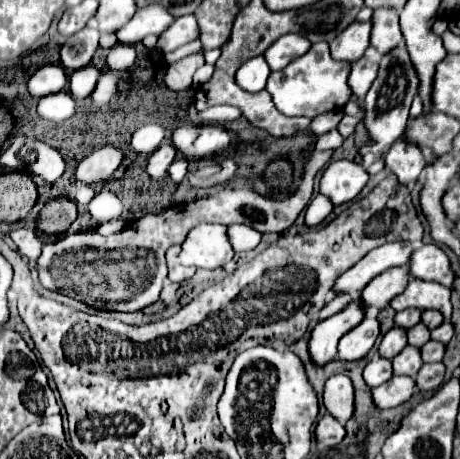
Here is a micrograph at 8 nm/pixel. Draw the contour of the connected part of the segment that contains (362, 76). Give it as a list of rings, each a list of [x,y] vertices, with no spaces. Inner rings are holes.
[[[361,57],[359,61],[353,63],[351,67],[351,75],[349,75],[349,85],[353,89],[353,93],[359,97],[359,105],[363,107],[363,97],[369,91],[371,83],[375,81],[375,75],[379,71],[379,63],[369,61],[367,57]]]

